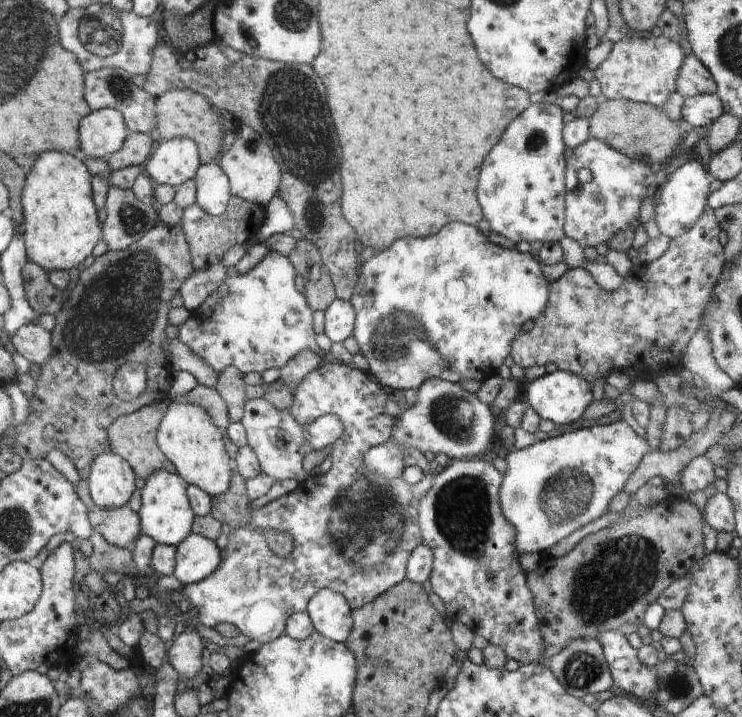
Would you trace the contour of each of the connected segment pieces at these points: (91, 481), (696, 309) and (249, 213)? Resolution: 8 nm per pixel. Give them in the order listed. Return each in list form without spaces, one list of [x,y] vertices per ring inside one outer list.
[[[111,450],[94,458],[87,480],[93,504],[103,510],[121,508],[136,488],[133,467]]]
[[[706,205],[688,232],[670,239],[666,252],[654,262],[634,265],[625,276],[624,284],[614,292],[596,283],[589,271],[583,268],[568,269],[558,280],[549,283],[550,306],[546,306],[546,314],[534,320],[530,332],[514,338],[513,349],[510,350],[512,360],[523,369],[536,365],[545,367],[552,362],[560,370],[577,374],[590,384],[607,378],[614,371],[621,371],[630,378],[636,376],[642,381],[648,381],[648,376],[655,376],[659,370],[676,371],[681,365],[686,346],[700,328],[702,312],[726,266],[725,248],[718,241],[720,231],[716,211]]]
[[[231,195],[228,208],[222,216],[214,216],[202,210],[195,202],[183,209],[181,227],[189,241],[189,252],[192,255],[194,269],[218,265],[222,257],[234,245],[244,244],[256,237],[267,216],[265,206],[260,206],[246,199]]]

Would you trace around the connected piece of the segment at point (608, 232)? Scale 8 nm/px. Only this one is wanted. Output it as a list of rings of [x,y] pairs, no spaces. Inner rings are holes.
[[[594,137],[573,151],[566,169],[566,236],[583,248],[596,248],[603,242],[607,244],[614,234],[638,226],[642,218],[642,202],[647,199],[648,204],[654,204],[666,181],[661,169],[638,162]],[[582,168],[590,170],[591,182],[579,182],[578,171]]]

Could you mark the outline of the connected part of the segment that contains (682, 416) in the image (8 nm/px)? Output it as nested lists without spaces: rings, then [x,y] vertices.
[[[672,404],[667,408],[664,428],[662,428],[662,442],[660,442],[662,451],[676,450],[686,442],[692,434],[690,418],[692,413],[680,406]]]

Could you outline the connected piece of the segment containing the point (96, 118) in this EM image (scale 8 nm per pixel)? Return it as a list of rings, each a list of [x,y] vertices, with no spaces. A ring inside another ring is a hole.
[[[95,110],[80,122],[80,155],[107,159],[122,148],[127,133],[123,114],[119,110]]]

